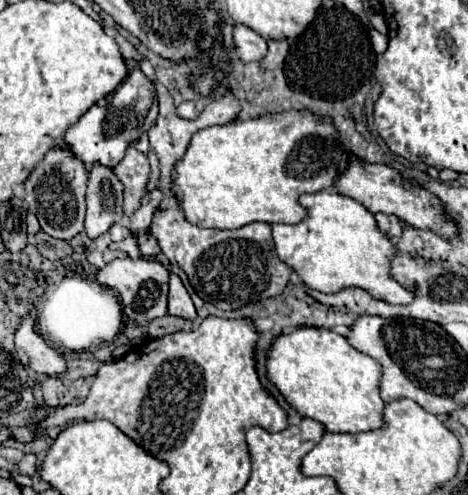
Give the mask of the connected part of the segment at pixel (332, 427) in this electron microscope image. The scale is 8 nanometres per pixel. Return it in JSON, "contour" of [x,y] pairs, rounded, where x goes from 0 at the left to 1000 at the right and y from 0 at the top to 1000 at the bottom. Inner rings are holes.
{"contour":[[[643,663],[622,675],[600,675],[575,715],[571,715],[575,768],[596,784],[596,792],[618,808],[618,816],[656,844],[686,853],[699,873],[788,873],[823,861],[818,824],[823,812],[810,800],[814,739],[793,719],[759,707],[741,683],[699,667],[699,663]]]}

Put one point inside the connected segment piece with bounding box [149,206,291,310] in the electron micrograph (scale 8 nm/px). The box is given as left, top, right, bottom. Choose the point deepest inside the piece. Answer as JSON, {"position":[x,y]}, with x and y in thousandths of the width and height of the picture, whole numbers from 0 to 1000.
{"position":[489,541]}

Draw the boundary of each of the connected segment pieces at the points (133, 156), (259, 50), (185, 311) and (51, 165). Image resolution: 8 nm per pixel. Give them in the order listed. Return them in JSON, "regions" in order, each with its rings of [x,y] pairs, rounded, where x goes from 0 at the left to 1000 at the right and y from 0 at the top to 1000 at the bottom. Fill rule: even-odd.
{"regions":[[[[284,295],[271,299],[267,319],[241,339],[246,356],[263,372],[263,396],[267,396],[267,436],[280,436],[288,424],[301,420],[306,404],[314,400],[314,368],[318,368],[318,323],[314,311],[293,307]]],[[[519,48],[498,53],[498,93],[519,125],[553,125],[571,109],[571,81]]],[[[365,554],[365,570],[361,570],[361,626],[365,638],[382,638],[395,646],[417,646],[417,618],[391,578],[391,570],[382,566],[382,558]]],[[[122,291],[53,364],[53,404],[62,412],[62,428],[79,436],[88,465],[96,473],[147,489],[156,477],[177,469],[182,380],[186,380],[186,347],[177,327],[169,327],[143,299]]]]}

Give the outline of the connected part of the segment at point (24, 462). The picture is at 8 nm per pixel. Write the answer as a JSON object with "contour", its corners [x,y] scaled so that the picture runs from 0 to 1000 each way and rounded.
{"contour":[[[53,917],[36,941],[41,941],[45,958],[71,962],[71,958],[75,958],[75,949],[79,949],[79,921],[75,921],[75,917]]]}

